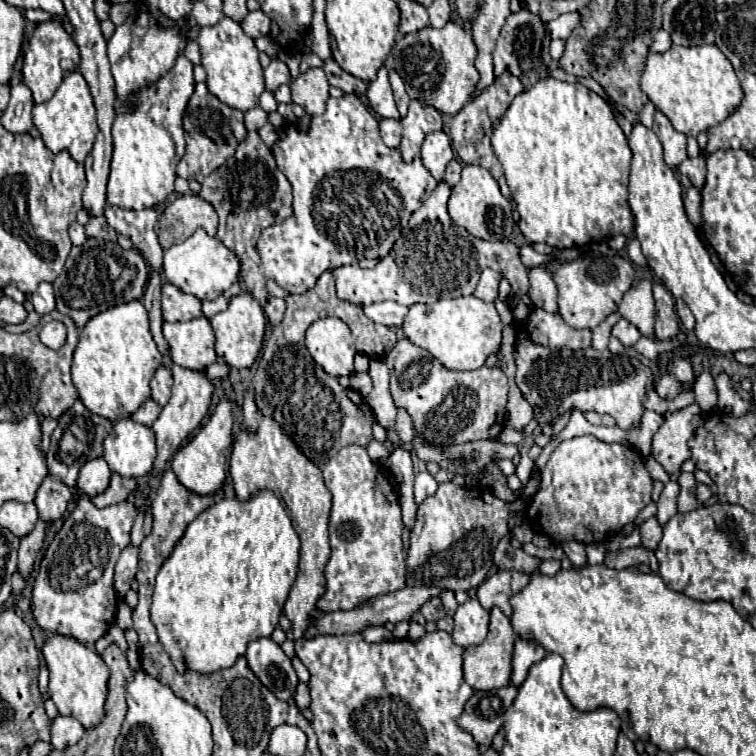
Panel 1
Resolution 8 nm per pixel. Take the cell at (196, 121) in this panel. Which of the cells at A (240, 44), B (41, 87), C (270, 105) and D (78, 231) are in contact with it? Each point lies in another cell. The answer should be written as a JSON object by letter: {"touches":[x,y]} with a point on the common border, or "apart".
{"A":{"touches":[221,100]},"B":"apart","C":"apart","D":"apart"}

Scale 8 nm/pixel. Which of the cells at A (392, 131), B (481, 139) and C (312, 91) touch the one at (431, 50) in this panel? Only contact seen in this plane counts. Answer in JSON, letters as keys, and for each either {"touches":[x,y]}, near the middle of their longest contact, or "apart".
{"A":"apart","B":{"touches":[460,109]},"C":"apart"}

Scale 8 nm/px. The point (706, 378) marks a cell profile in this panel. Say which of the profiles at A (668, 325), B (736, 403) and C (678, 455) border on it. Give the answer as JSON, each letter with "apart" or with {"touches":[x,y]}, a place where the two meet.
{"A":"apart","B":{"touches":[717,393]},"C":{"touches":[700,407]}}

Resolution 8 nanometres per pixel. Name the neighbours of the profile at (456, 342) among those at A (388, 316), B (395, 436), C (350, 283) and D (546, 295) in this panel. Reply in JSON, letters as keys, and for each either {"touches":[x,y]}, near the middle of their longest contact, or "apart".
{"A":{"touches":[404,317]},"B":"apart","C":{"touches":[439,298]},"D":"apart"}

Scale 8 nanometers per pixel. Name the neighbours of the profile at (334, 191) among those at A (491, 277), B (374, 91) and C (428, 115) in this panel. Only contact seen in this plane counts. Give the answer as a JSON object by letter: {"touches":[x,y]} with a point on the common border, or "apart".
{"A":"apart","B":{"touches":[370,108]},"C":{"touches":[405,160]}}

